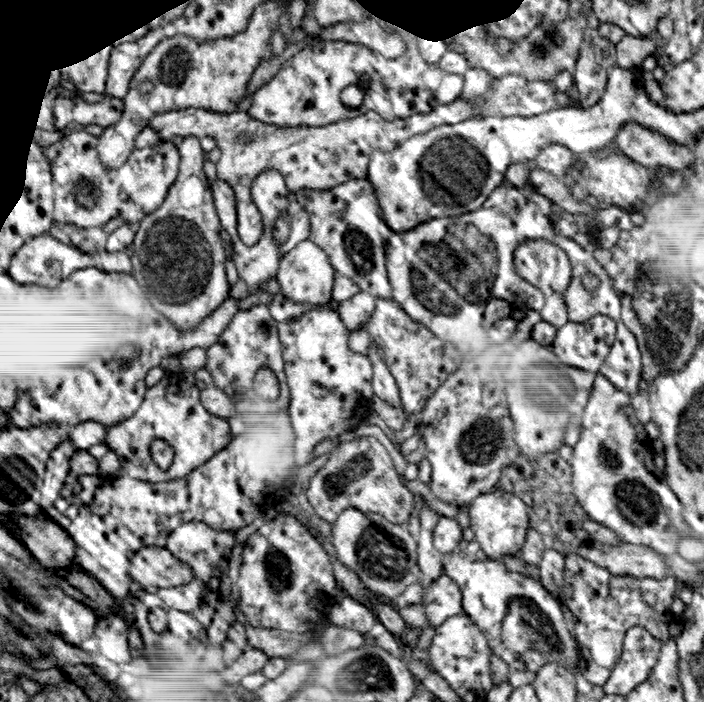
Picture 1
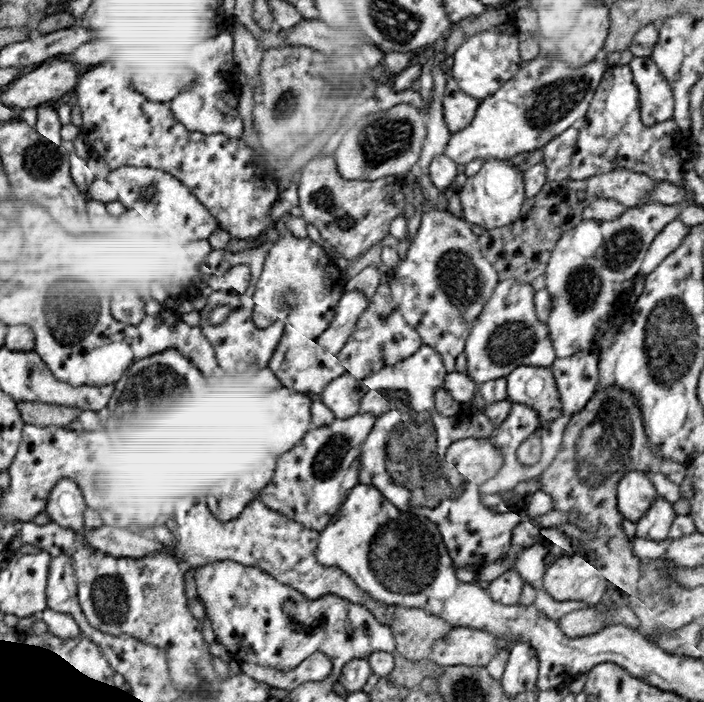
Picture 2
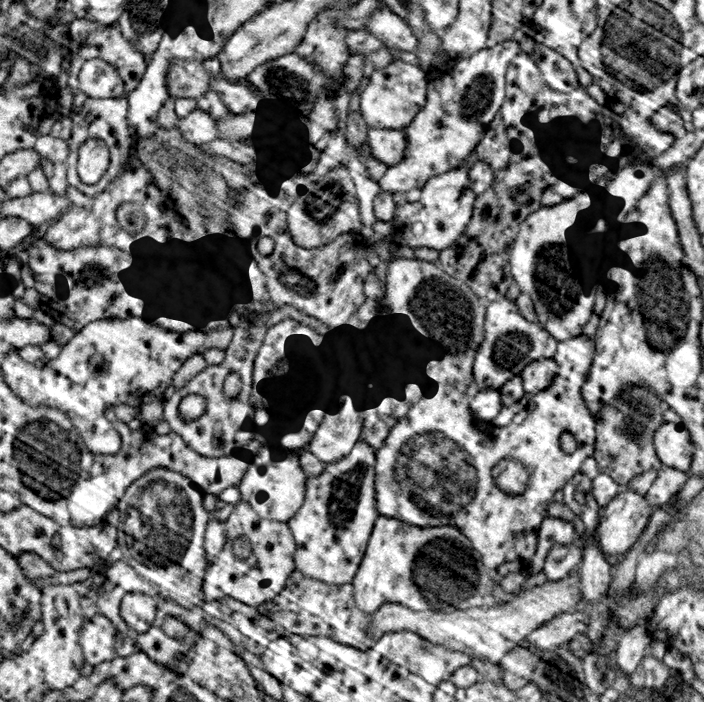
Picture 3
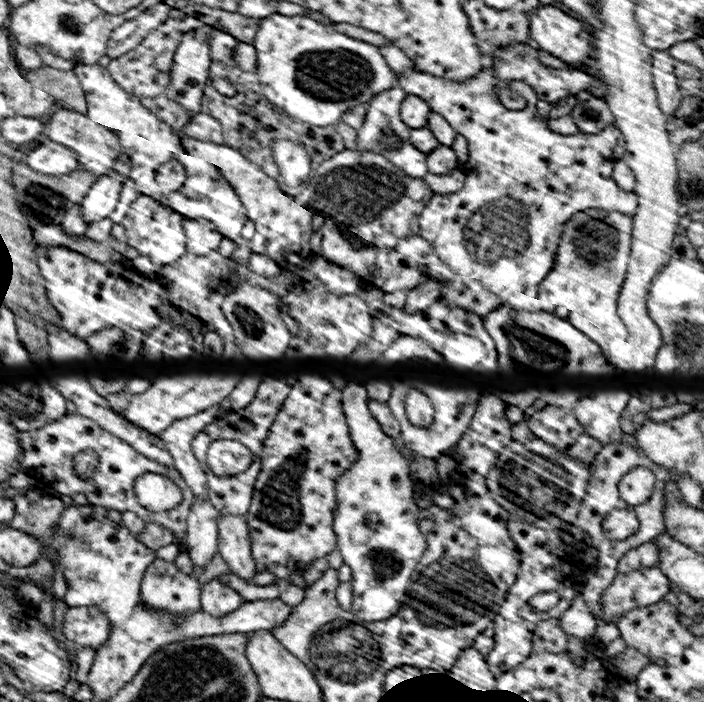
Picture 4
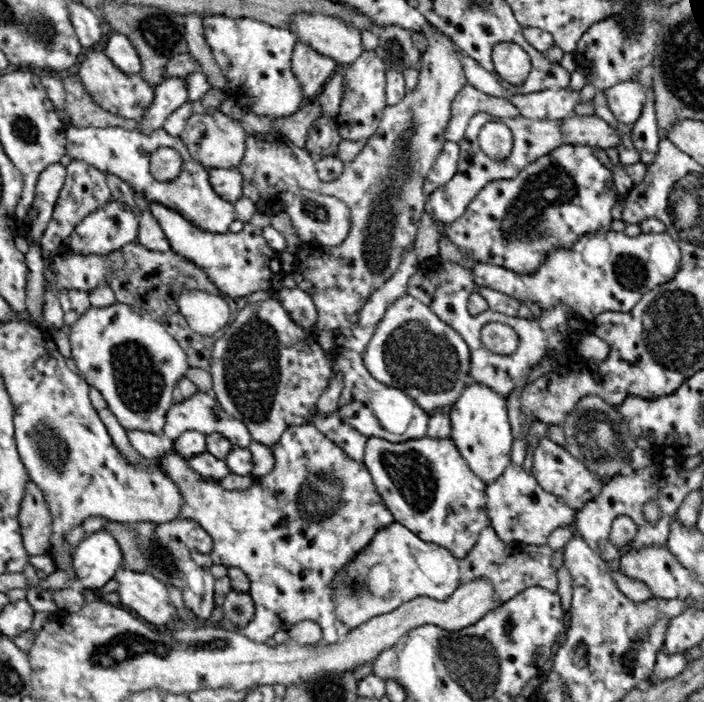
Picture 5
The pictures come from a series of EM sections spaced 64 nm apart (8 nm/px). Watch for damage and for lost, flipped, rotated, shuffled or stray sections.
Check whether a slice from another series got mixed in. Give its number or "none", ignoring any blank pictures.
none

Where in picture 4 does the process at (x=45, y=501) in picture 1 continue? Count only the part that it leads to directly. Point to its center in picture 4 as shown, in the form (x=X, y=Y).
(x=103, y=563)

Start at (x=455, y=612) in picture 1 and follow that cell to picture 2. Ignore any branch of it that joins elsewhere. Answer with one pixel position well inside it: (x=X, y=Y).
(x=459, y=109)

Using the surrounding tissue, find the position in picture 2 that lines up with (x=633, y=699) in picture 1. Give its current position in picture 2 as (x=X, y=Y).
(x=661, y=54)

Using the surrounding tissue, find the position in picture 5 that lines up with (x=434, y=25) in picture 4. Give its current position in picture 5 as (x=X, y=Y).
(x=114, y=484)

